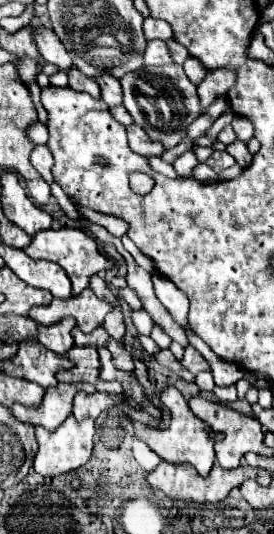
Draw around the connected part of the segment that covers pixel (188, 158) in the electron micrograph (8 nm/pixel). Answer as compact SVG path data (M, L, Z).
M187 150L183 156L179 156L175 162L173 162L173 168L177 170L179 176L193 176L193 168L197 166L197 158L193 154L193 150Z

